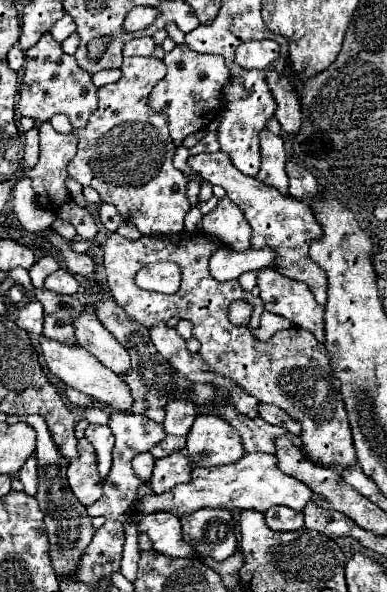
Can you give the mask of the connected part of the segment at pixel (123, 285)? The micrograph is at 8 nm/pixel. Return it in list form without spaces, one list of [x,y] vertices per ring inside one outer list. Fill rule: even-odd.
[[[203,230],[197,232],[179,232],[179,234],[149,234],[149,236],[141,236],[139,240],[127,240],[119,234],[111,234],[105,242],[105,254],[103,254],[103,266],[107,272],[107,284],[111,288],[111,294],[115,298],[115,302],[125,310],[125,314],[139,322],[145,328],[151,328],[155,324],[159,324],[161,320],[165,322],[167,318],[179,316],[179,318],[187,318],[193,322],[193,336],[201,342],[199,348],[199,356],[203,358],[203,362],[207,364],[207,368],[213,374],[231,378],[239,388],[243,388],[247,394],[255,396],[259,402],[263,404],[273,404],[281,410],[285,410],[289,416],[293,416],[295,420],[301,422],[303,432],[301,432],[301,440],[303,440],[303,448],[309,460],[313,460],[315,464],[321,466],[333,466],[333,464],[341,464],[341,466],[349,466],[355,464],[355,450],[353,450],[353,440],[351,440],[351,428],[349,428],[349,420],[345,414],[345,406],[341,400],[341,392],[339,392],[339,380],[335,378],[335,374],[329,370],[329,354],[325,350],[325,344],[321,344],[309,330],[303,328],[289,328],[289,330],[279,330],[275,332],[275,336],[271,336],[269,340],[261,342],[257,340],[257,336],[253,334],[253,330],[259,328],[259,316],[263,312],[263,302],[255,302],[251,292],[245,292],[237,280],[229,280],[229,282],[217,282],[211,274],[209,274],[209,256],[215,250],[215,246],[211,246],[213,236],[207,236]],[[159,260],[169,260],[179,264],[181,268],[181,286],[175,294],[159,294],[159,292],[145,292],[141,288],[135,286],[133,276],[137,270],[141,270],[145,264],[153,264]],[[235,300],[247,300],[253,306],[253,314],[251,320],[245,326],[235,326],[229,320],[229,306]]]

